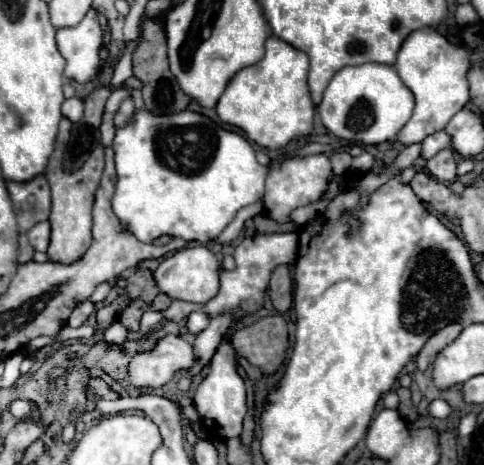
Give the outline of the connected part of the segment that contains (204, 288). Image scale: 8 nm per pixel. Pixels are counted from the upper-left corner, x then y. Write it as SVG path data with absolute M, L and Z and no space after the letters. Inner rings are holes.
M194 244L192 248L182 248L168 256L166 260L160 262L160 266L154 272L154 280L158 288L168 294L174 300L184 300L184 302L196 302L196 304L206 304L210 302L220 288L220 262L214 252L210 252L202 244Z

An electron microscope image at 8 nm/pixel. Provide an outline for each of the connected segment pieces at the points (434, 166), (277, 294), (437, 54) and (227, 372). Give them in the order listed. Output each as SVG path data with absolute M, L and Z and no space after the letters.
M440 150L434 158L426 162L428 174L432 174L440 182L454 182L456 180L456 162L452 150Z
M276 266L268 284L268 294L274 308L290 308L292 306L292 274L288 266Z
M434 28L414 30L402 44L394 68L416 100L412 118L398 132L398 142L404 146L422 142L426 136L440 132L450 122L450 118L468 104L468 52L464 46L450 44Z
M222 342L208 364L208 374L200 382L194 394L194 406L202 416L202 422L222 438L234 438L242 434L242 420L246 416L246 386L240 374L236 372L234 348L230 342Z

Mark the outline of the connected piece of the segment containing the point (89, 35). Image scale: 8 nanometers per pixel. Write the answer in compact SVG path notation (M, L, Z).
M94 8L88 10L84 20L72 28L60 28L56 34L58 50L66 60L64 76L76 82L88 82L100 68L102 30Z

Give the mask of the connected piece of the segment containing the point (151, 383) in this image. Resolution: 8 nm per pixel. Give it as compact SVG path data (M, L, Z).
M168 334L152 352L134 356L128 364L128 374L136 388L160 388L174 376L174 372L190 370L196 362L198 354L194 346L180 336Z

